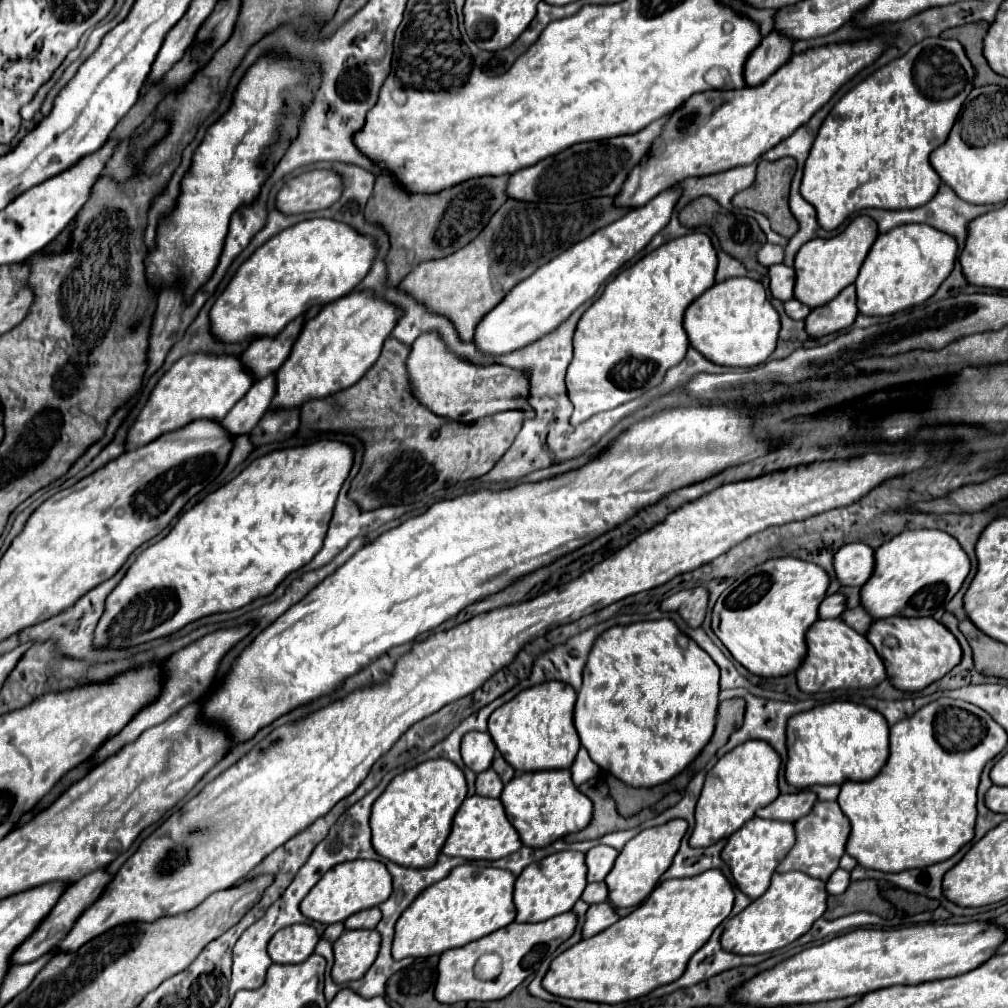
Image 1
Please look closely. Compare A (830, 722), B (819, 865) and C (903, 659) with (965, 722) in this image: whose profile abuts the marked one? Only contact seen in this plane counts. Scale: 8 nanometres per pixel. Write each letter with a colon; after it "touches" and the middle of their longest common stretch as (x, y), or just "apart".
A: touches (880, 769)
B: touches (848, 820)
C: apart

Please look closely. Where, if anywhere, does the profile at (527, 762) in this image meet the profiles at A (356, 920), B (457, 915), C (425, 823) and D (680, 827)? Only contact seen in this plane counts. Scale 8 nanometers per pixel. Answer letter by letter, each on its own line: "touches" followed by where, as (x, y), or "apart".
A: apart
B: apart
C: apart
D: apart

